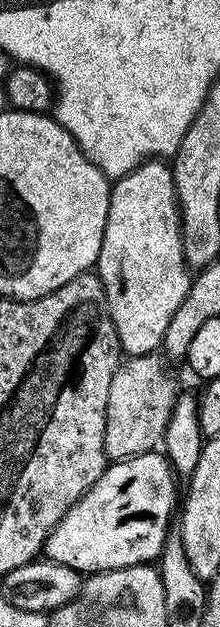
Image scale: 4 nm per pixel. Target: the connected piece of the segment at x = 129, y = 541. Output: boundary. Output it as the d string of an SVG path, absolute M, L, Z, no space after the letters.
M159 450L147 451L145 455L135 455L132 459L109 462L97 483L60 518L59 525L44 542L43 554L54 562L70 565L70 569L81 573L126 569L139 563L151 564L159 560L170 530L168 522L171 519L173 522L178 507L176 482L178 479L172 464Z

